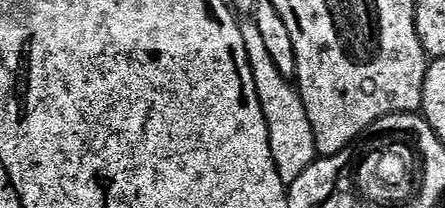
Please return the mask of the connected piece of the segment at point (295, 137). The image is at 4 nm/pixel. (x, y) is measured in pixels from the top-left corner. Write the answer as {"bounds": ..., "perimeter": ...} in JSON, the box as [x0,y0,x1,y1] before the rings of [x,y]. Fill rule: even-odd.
{"bounds":[243,23,318,186],"perimeter":[[[255,23],[245,24],[243,31],[246,55],[270,131],[270,151],[274,155],[278,175],[284,180],[285,186],[290,186],[294,179],[298,179],[298,175],[302,175],[302,171],[306,171],[306,167],[310,167],[318,160],[314,131],[310,127],[310,115],[306,113],[299,88],[289,78],[284,77],[282,71],[278,71],[278,67],[274,67],[274,59],[270,57],[270,51],[266,51],[262,31],[258,31]]]}

